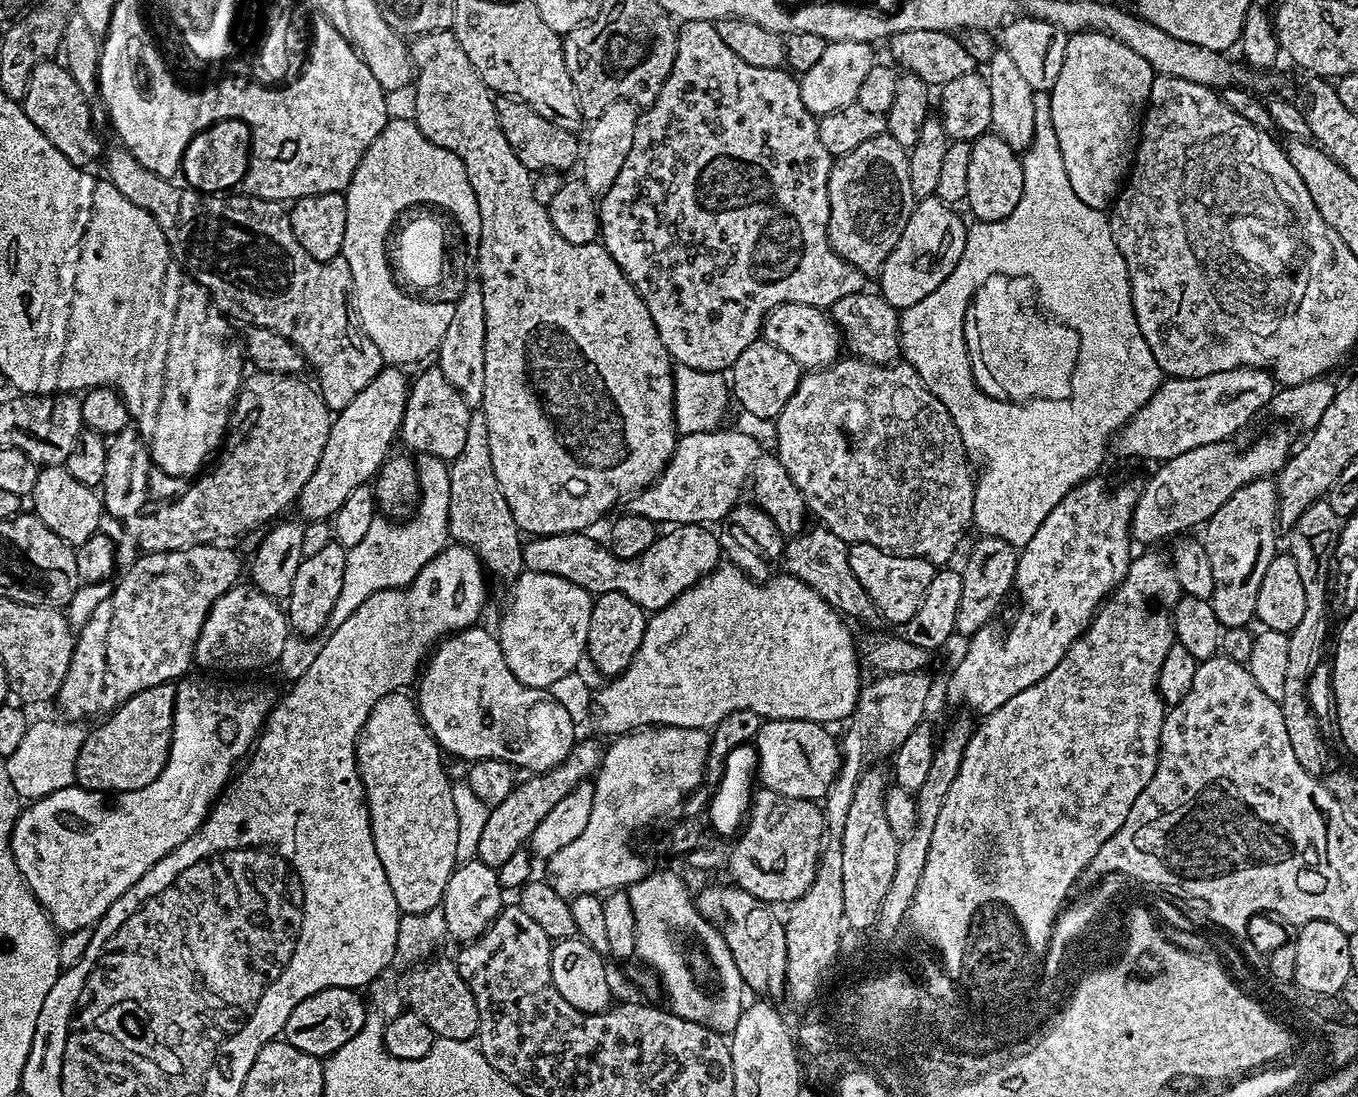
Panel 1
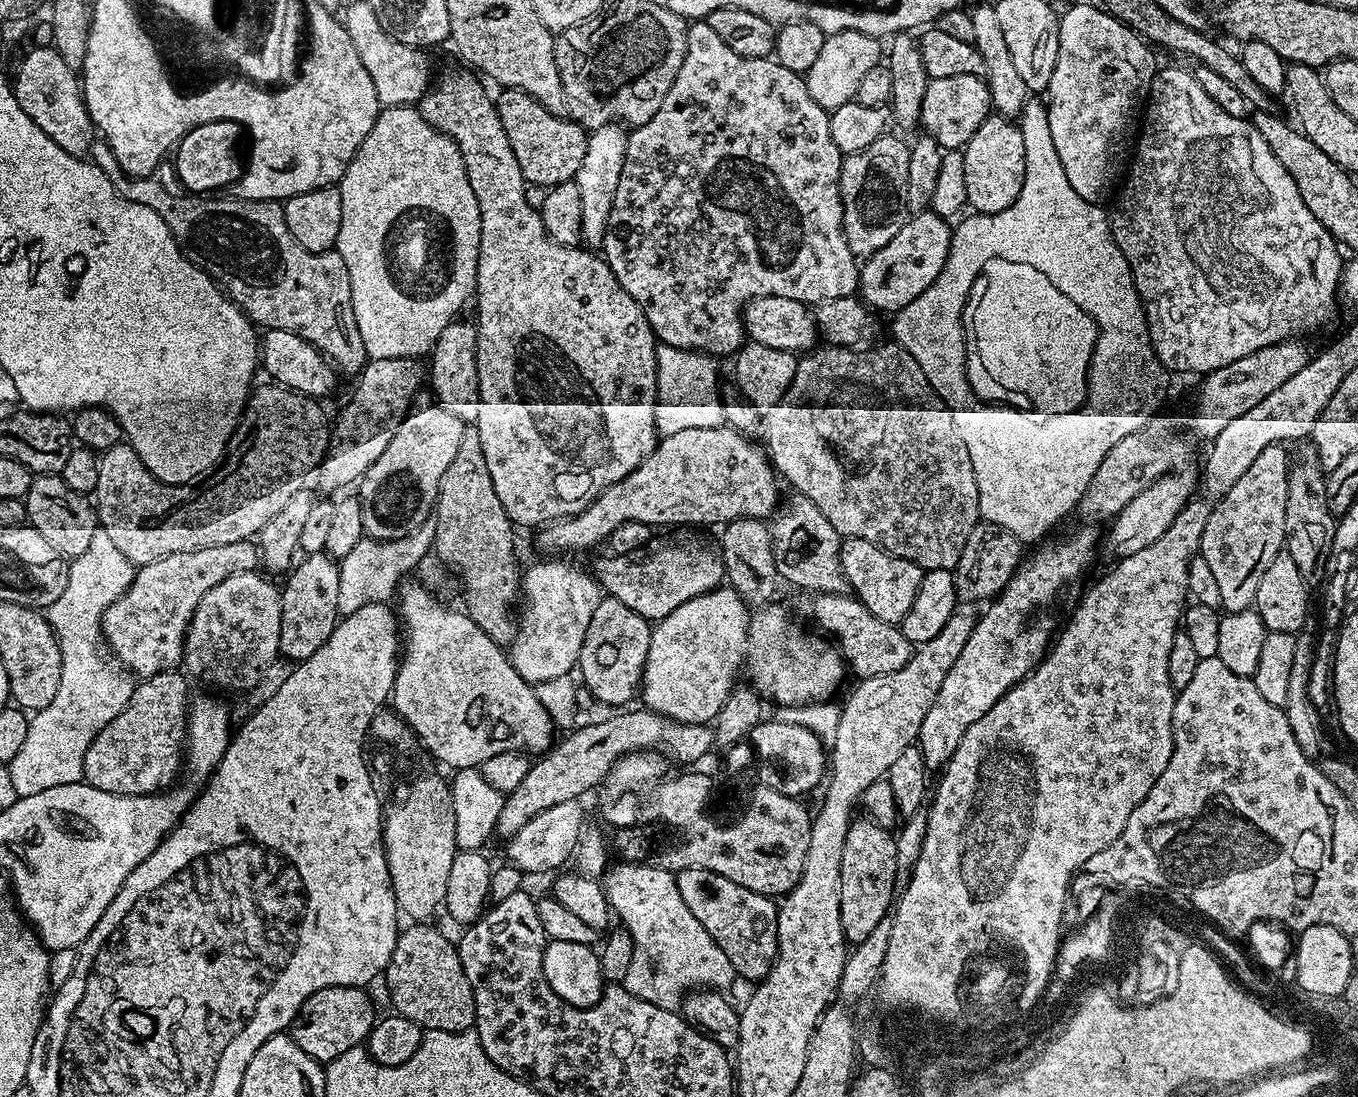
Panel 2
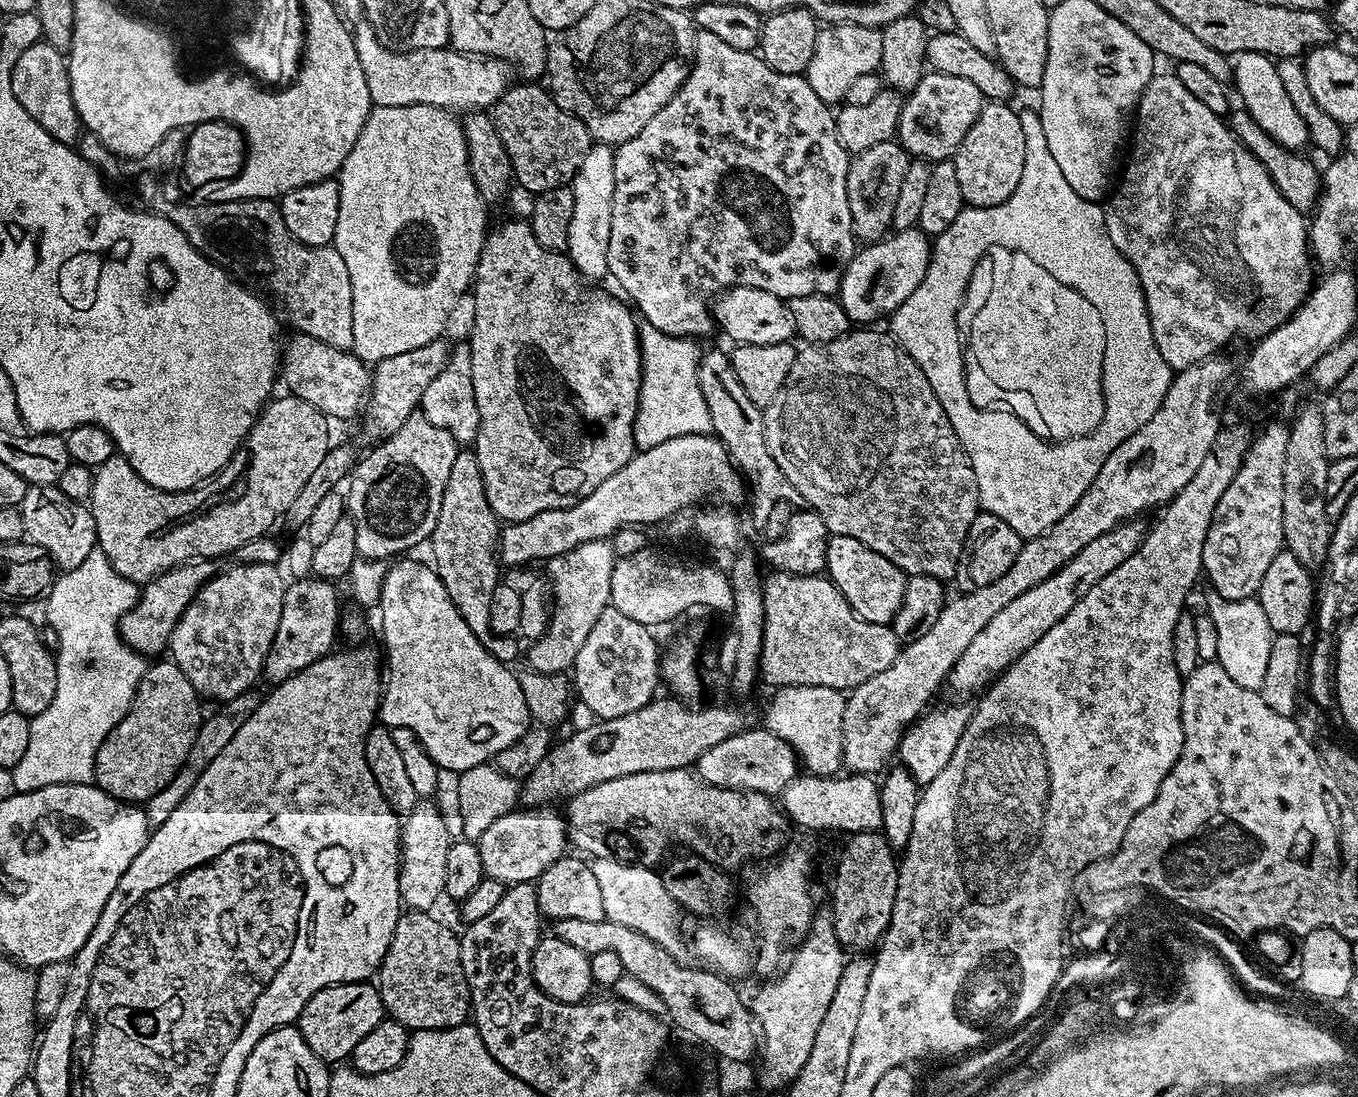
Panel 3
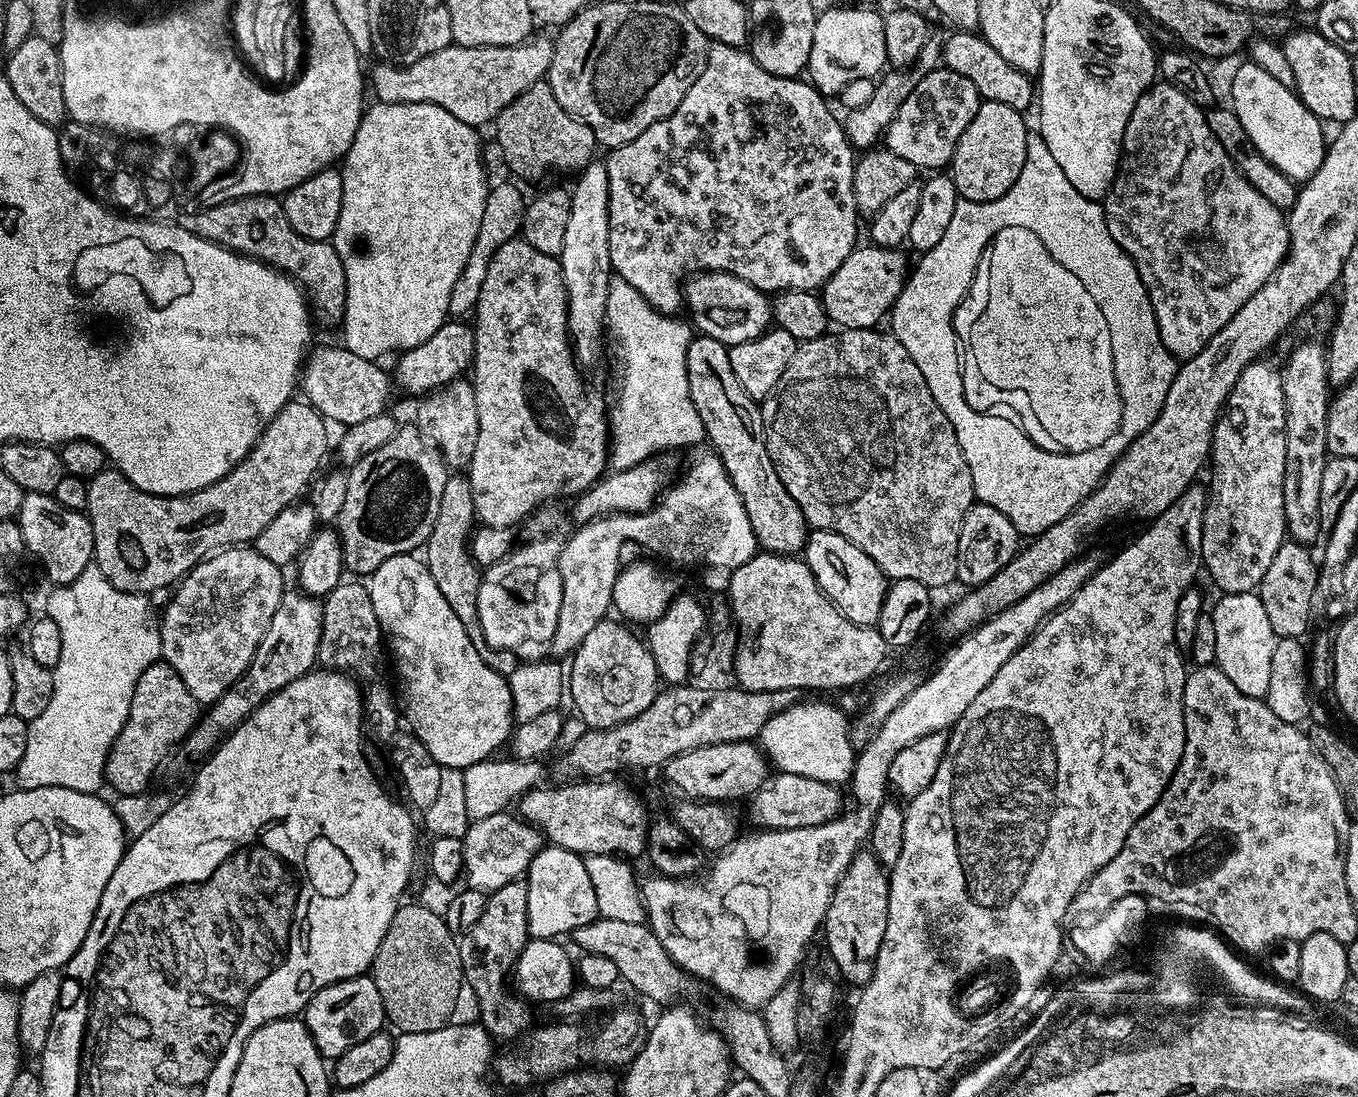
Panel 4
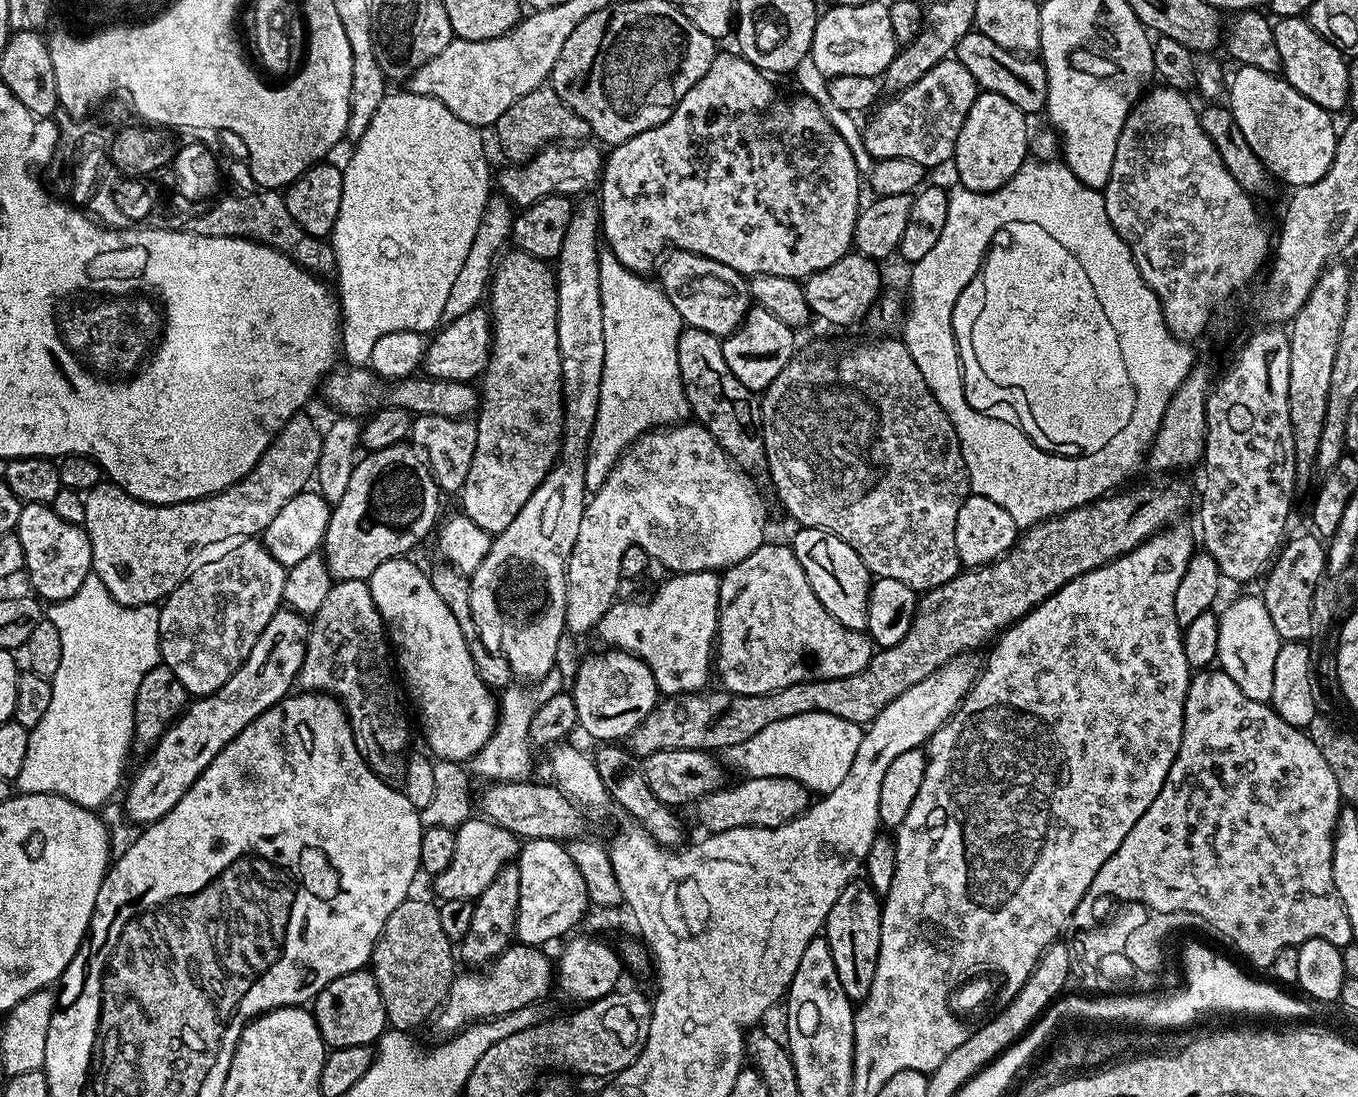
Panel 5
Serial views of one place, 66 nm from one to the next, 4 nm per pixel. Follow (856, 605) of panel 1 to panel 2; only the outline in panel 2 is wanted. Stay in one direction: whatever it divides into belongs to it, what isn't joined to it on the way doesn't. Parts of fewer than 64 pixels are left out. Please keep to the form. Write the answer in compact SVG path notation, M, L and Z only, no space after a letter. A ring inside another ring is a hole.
M793 491L791 495L788 509L785 512L777 511L770 524L777 577L783 583L785 580L796 588L805 588L811 594L845 595L849 587L840 561L840 532L830 526L830 518L826 518L826 514L822 514L822 510L818 510L810 498L798 491Z

